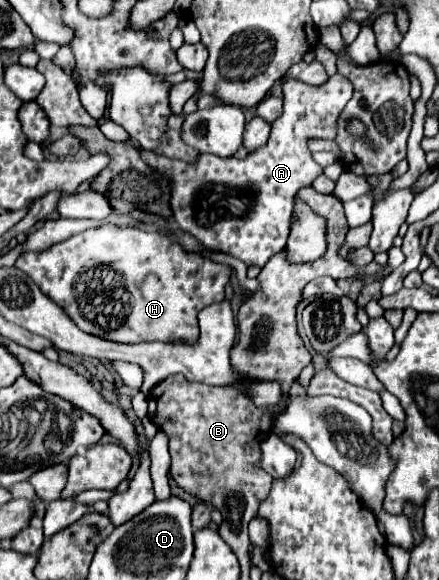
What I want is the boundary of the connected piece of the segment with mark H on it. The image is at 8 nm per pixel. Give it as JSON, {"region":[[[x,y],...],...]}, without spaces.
{"region":[[[102,225],[74,235],[62,243],[52,245],[42,253],[22,251],[16,259],[16,267],[28,273],[34,283],[58,303],[66,315],[86,333],[118,343],[142,343],[142,341],[186,341],[198,339],[196,315],[200,309],[224,301],[224,287],[230,279],[230,267],[208,261],[194,253],[186,253],[172,237],[158,231],[144,231],[138,227]]]}

